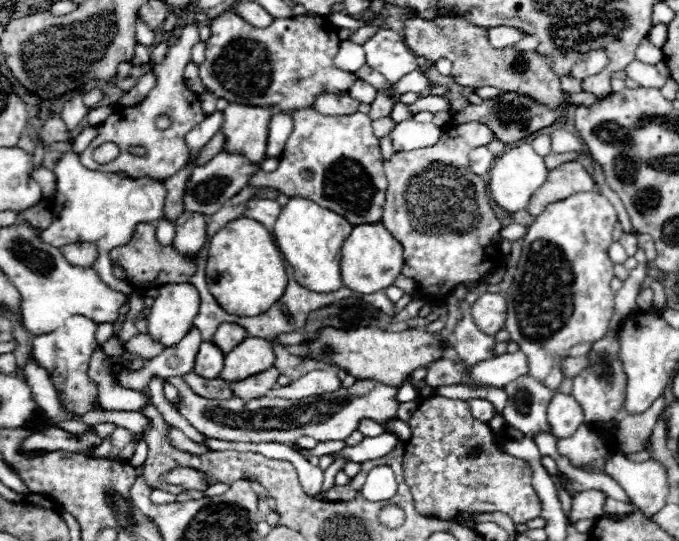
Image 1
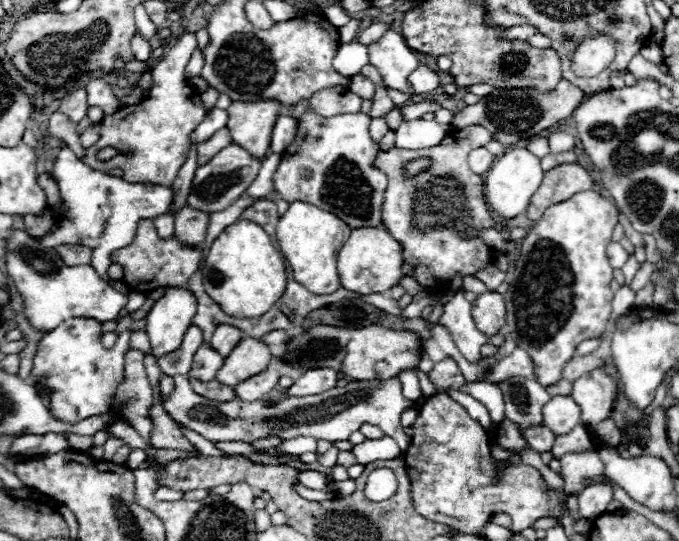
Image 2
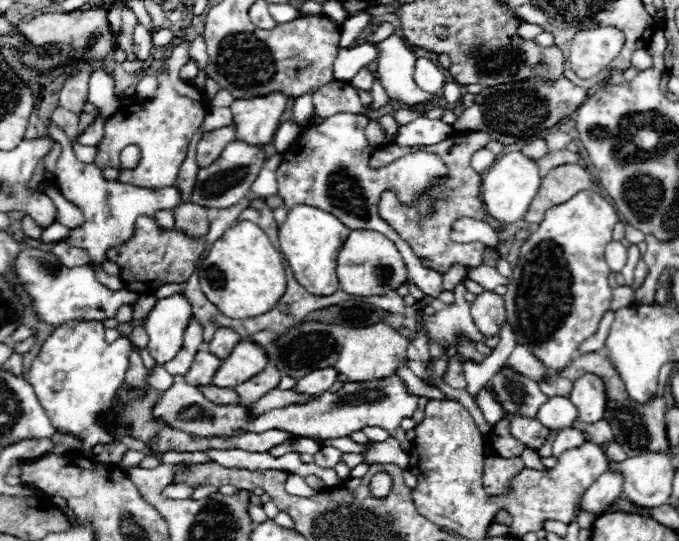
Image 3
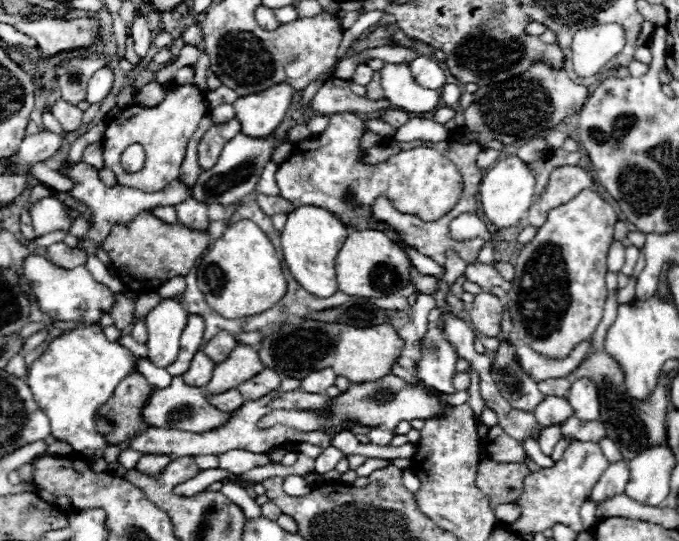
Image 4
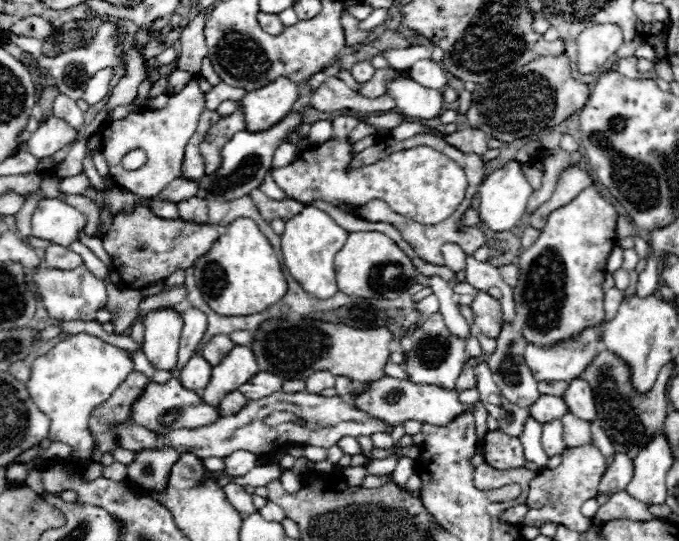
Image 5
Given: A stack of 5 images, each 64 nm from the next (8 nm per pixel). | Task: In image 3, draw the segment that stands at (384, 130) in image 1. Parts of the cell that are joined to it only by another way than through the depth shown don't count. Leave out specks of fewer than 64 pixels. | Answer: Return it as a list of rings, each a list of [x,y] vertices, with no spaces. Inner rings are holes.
[[[372,120],[368,126],[366,126],[366,140],[368,140],[368,144],[370,146],[380,146],[380,144],[384,144],[384,134],[382,134],[382,130],[376,126],[376,120]]]

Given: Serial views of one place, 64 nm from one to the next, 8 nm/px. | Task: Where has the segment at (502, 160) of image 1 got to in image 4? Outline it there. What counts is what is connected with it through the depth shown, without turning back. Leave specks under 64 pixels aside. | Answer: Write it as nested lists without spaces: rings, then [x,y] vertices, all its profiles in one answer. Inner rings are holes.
[[[508,156],[500,162],[496,162],[482,178],[480,184],[480,204],[484,216],[494,224],[498,230],[500,228],[510,228],[516,226],[518,220],[528,212],[528,208],[534,202],[534,174],[528,170],[528,166],[518,158],[518,156]]]

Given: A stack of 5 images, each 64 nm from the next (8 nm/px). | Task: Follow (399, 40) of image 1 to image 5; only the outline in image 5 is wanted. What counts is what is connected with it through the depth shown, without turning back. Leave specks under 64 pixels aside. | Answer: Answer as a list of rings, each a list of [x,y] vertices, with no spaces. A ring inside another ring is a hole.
[[[398,78],[388,86],[388,94],[396,98],[396,108],[406,118],[418,118],[422,122],[428,122],[442,114],[442,92],[424,88],[414,80]]]

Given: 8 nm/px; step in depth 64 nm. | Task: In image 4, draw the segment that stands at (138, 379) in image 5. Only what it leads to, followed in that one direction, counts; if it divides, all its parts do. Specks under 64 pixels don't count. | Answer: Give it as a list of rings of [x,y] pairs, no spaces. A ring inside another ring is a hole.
[[[134,372],[118,384],[112,400],[96,410],[96,430],[106,438],[108,446],[120,444],[136,432],[148,428],[140,418],[140,410],[150,394],[152,386],[142,374]]]

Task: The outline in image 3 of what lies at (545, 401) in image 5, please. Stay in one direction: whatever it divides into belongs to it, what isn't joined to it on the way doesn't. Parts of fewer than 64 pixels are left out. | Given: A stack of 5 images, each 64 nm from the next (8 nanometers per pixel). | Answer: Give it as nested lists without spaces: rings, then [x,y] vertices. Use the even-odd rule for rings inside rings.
[[[552,396],[538,408],[536,418],[550,430],[564,430],[578,418],[578,410],[568,398]]]

